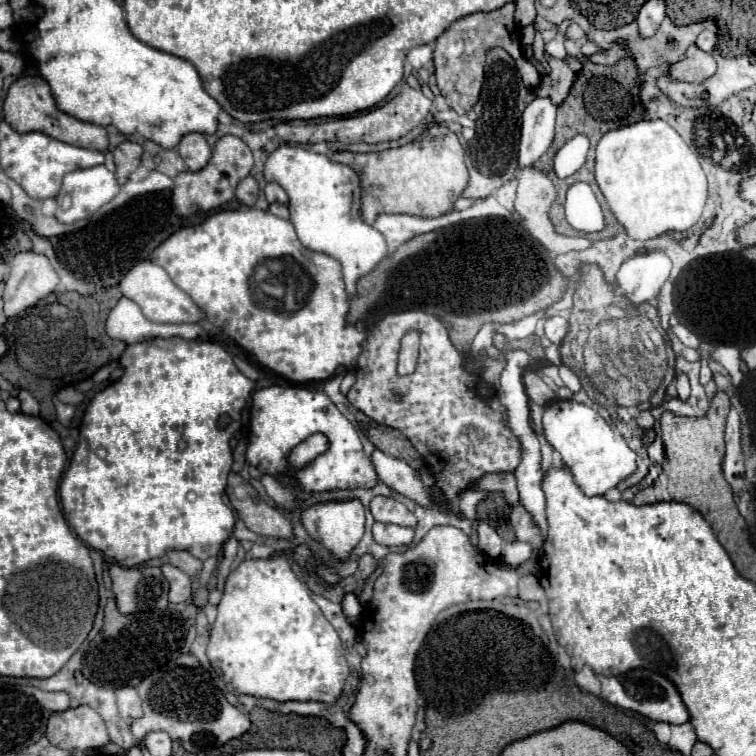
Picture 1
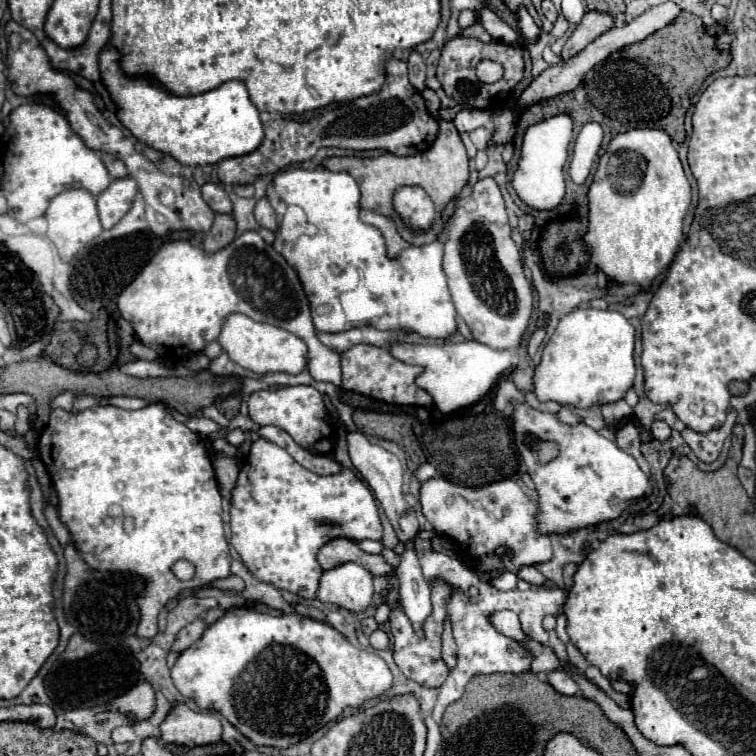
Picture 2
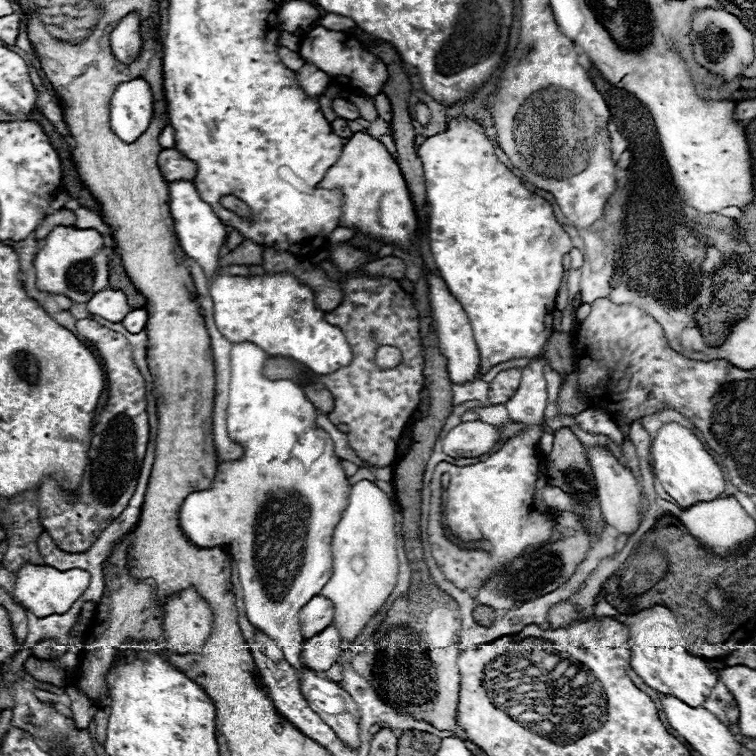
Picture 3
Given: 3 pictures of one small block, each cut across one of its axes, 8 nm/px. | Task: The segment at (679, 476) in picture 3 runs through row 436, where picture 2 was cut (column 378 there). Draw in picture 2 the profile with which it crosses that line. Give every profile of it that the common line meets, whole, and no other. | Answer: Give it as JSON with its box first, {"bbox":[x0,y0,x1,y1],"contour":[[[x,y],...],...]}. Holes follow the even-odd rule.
{"bbox":[172,608,392,748],"contour":[[[230,608],[220,620],[216,620],[214,624],[210,624],[202,638],[196,640],[188,650],[184,650],[174,668],[172,668],[172,682],[174,686],[178,688],[178,692],[184,696],[184,698],[190,698],[196,702],[196,706],[200,708],[206,708],[206,710],[216,710],[220,712],[234,728],[238,728],[252,744],[256,746],[272,746],[272,748],[290,748],[294,744],[298,744],[302,738],[306,738],[308,734],[316,732],[316,726],[322,728],[326,726],[328,722],[336,720],[336,716],[342,714],[342,710],[346,706],[362,706],[364,702],[372,700],[372,698],[378,698],[382,696],[386,690],[392,688],[392,672],[388,668],[388,664],[374,652],[366,652],[366,650],[360,650],[356,646],[352,646],[348,642],[348,638],[344,634],[340,634],[338,630],[330,628],[328,624],[324,622],[318,622],[318,620],[312,620],[312,618],[306,618],[306,620],[300,620],[298,616],[294,614],[286,614],[286,616],[280,616],[280,618],[274,618],[270,614],[260,614],[260,612],[254,612],[254,610],[248,610],[248,608]]]}

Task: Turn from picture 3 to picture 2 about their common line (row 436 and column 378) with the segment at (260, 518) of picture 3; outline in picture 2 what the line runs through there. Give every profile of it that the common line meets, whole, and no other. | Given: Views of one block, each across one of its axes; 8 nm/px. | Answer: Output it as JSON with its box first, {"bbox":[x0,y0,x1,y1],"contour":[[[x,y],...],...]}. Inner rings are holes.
{"bbox":[266,168,458,340],"contour":[[[288,168],[274,176],[272,184],[268,186],[266,198],[276,210],[278,222],[282,222],[288,206],[300,206],[306,214],[308,224],[316,228],[314,234],[302,234],[292,242],[282,238],[278,230],[274,240],[276,252],[284,256],[284,260],[296,270],[302,282],[304,294],[310,302],[310,312],[316,330],[342,332],[356,326],[376,326],[380,330],[402,330],[406,334],[416,332],[422,338],[434,338],[434,340],[436,338],[444,340],[458,332],[456,308],[448,294],[448,284],[442,272],[442,242],[434,240],[432,244],[410,246],[404,248],[398,254],[398,258],[388,258],[380,230],[360,222],[358,218],[360,190],[356,180],[348,172],[330,172],[324,168],[320,170]]]}

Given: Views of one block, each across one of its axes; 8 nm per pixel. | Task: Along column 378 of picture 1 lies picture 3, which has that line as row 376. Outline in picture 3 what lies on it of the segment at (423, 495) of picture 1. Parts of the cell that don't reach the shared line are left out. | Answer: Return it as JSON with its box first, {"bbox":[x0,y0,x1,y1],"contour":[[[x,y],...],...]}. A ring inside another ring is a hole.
{"bbox":[428,274,480,384],"contour":[[[428,274],[428,284],[430,284],[430,304],[432,304],[432,318],[436,320],[436,330],[438,330],[438,338],[440,338],[440,350],[442,354],[448,358],[448,372],[454,384],[466,384],[466,382],[474,382],[480,372],[480,352],[474,340],[474,332],[470,326],[470,320],[466,316],[466,312],[462,310],[462,306],[458,304],[458,300],[448,292],[446,284],[442,278],[438,278],[436,274]]]}

